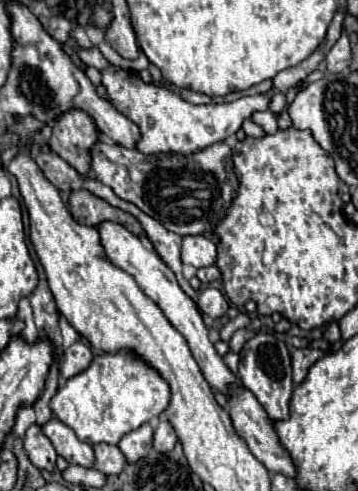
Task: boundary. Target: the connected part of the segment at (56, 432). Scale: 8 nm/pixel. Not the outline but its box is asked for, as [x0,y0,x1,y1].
[43,418,95,468]

